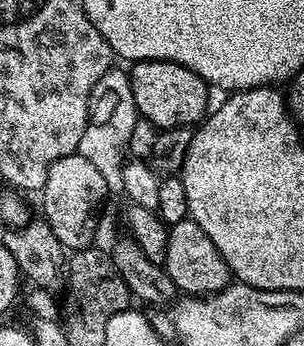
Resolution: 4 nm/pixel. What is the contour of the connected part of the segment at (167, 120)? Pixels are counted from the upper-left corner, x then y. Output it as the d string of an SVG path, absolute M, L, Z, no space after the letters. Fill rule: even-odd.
M138 59L128 72L138 116L153 122L158 129L193 127L206 118L211 88L191 69L162 59Z

